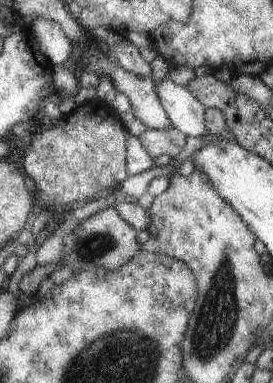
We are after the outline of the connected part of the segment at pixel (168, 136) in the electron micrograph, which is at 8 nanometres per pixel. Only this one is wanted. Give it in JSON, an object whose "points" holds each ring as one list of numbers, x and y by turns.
{"points":[[168,126,168,130,146,129,139,136,142,148,150,158,155,159,160,154,167,154,174,157,186,142,186,137,182,132]]}

